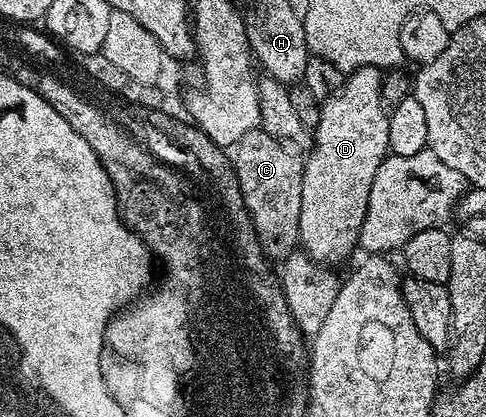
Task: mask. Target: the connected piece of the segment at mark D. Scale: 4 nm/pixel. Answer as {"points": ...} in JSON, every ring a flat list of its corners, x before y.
{"points":[[361,67,349,72,341,91,322,103,320,121,312,129,314,146,305,156,302,168,298,242,301,250,319,265,342,263,358,247,358,234,364,225,372,180,376,178,376,169,380,169,390,149,388,107,382,97,382,77,383,72,377,67]]}

